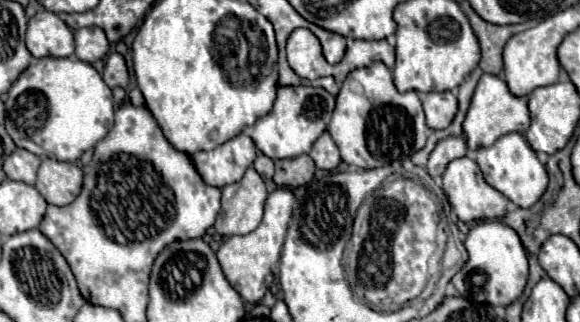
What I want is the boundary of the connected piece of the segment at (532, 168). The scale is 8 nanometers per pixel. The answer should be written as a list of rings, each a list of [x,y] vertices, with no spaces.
[[[516,132],[504,134],[502,138],[498,138],[498,142],[494,142],[494,146],[478,150],[476,162],[478,162],[486,182],[520,208],[530,208],[546,190],[546,182],[548,182],[546,168],[540,164],[540,160],[536,158],[536,152],[528,146],[524,136],[520,136]]]

